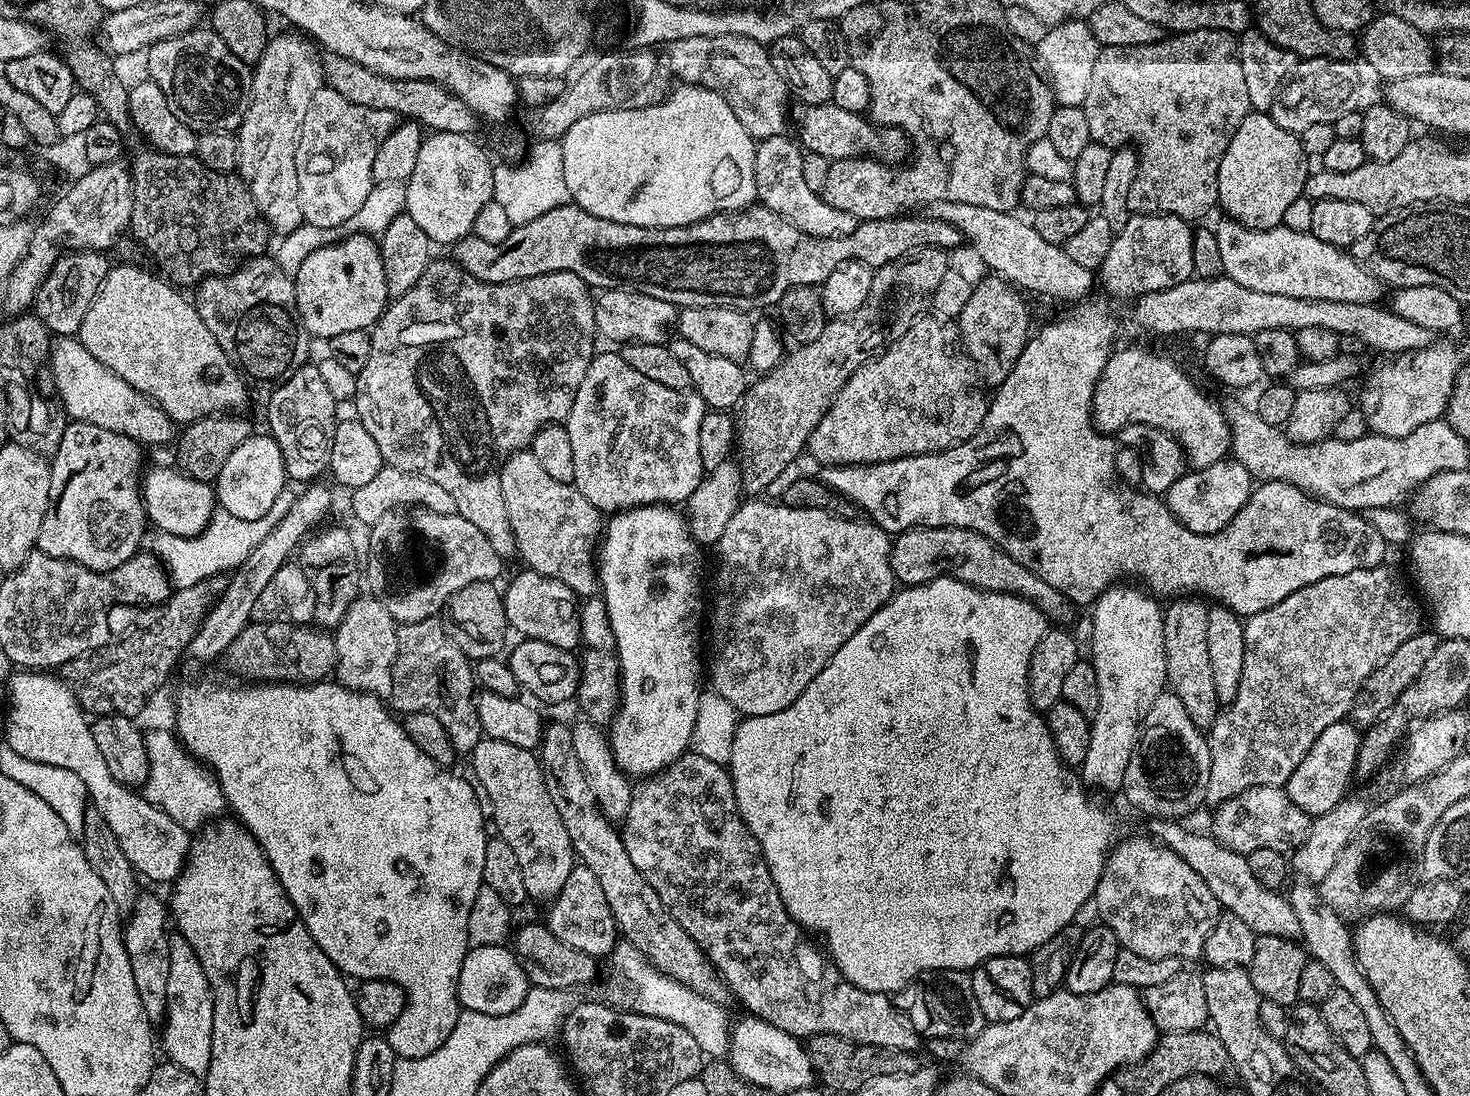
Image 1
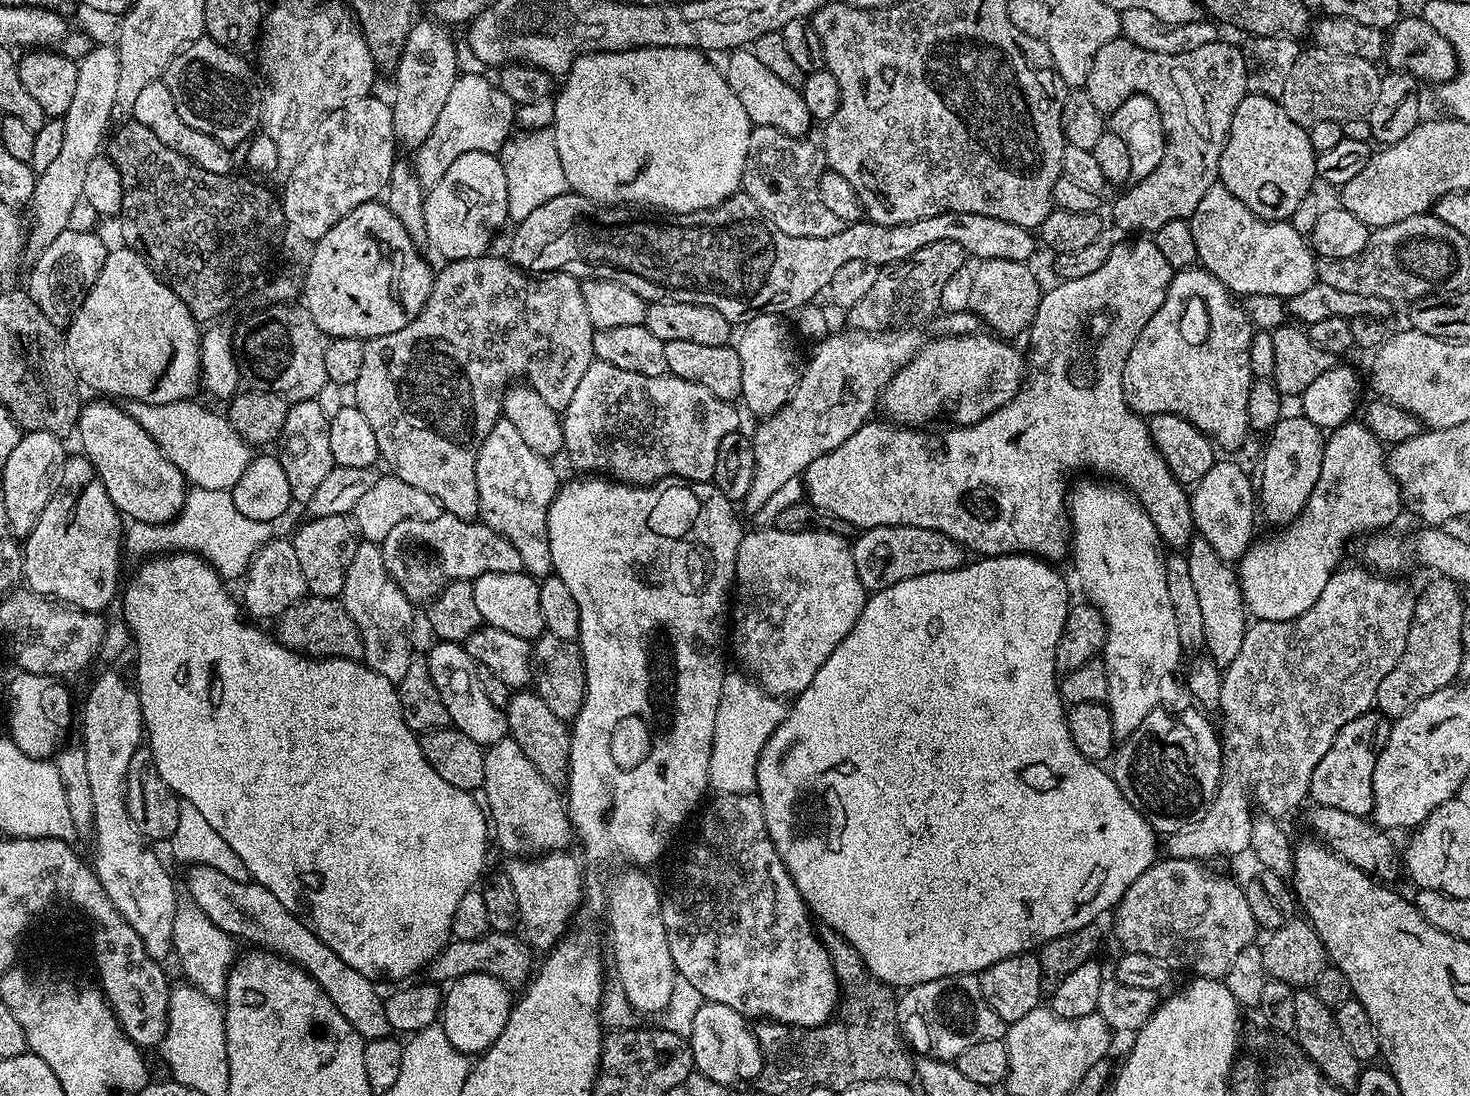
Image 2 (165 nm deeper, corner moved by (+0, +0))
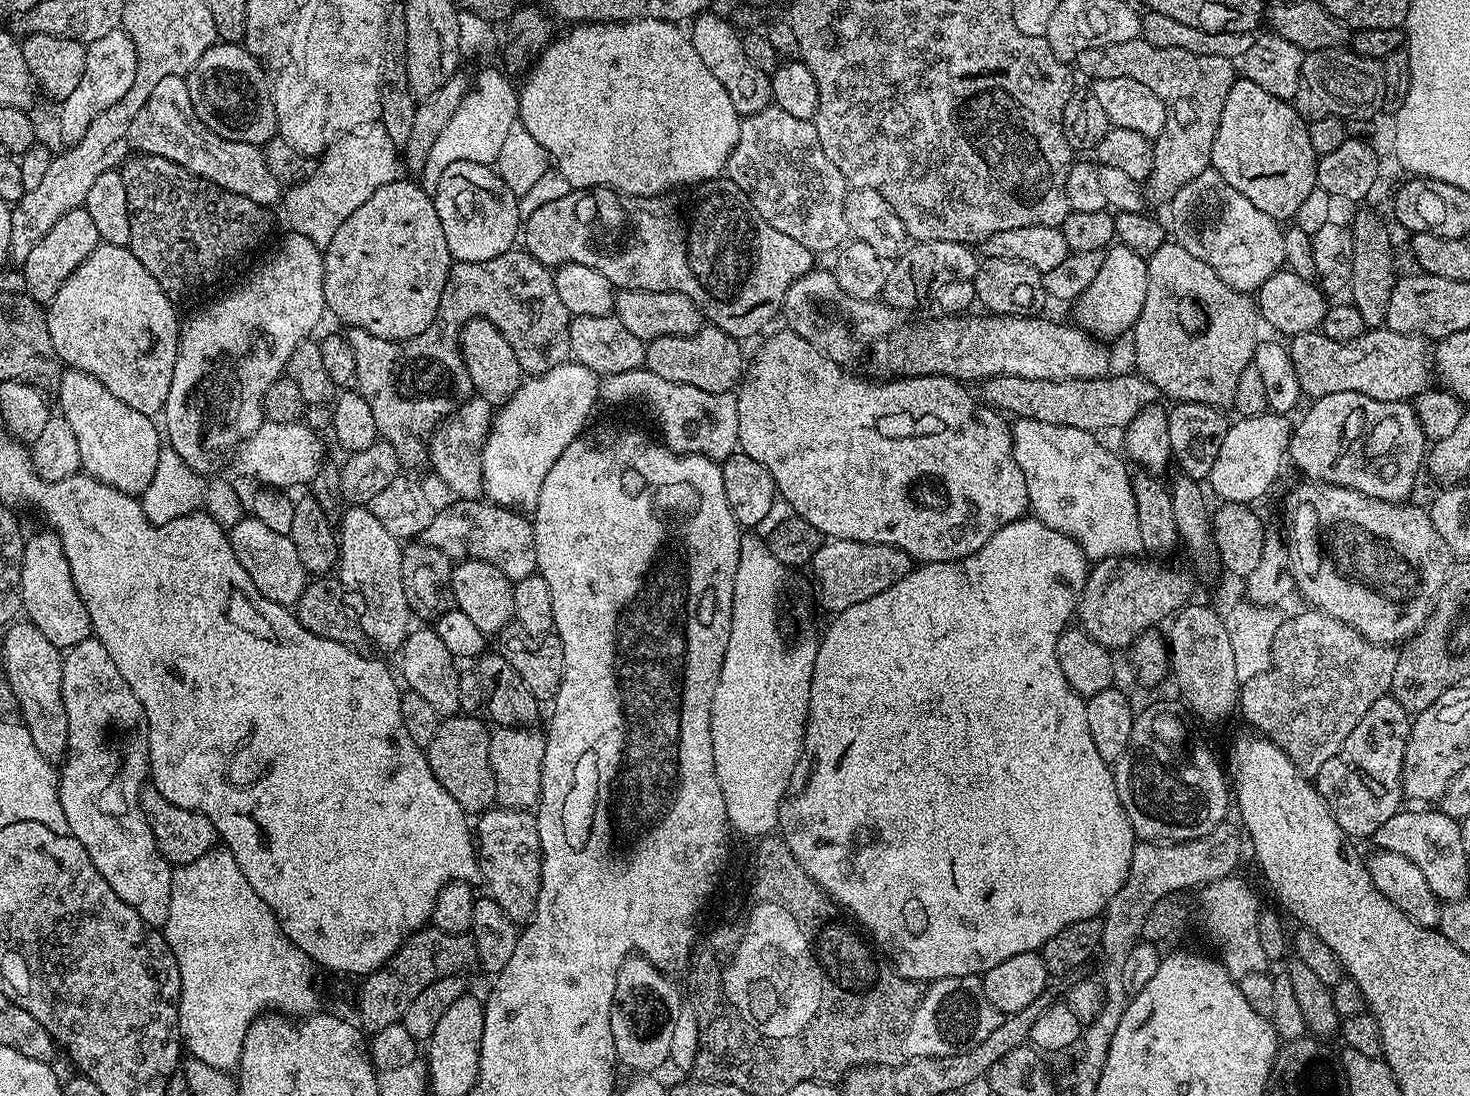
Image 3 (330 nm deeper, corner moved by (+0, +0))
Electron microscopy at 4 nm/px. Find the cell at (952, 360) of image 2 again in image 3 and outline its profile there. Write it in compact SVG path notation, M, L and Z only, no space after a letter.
M1139 374L1131 375L1113 375L1111 378L1098 380L1039 380L994 376L983 381L982 400L985 405L1021 420L1070 426L1093 434L1100 434L1103 428L1124 430L1130 421L1138 418L1138 414L1147 404L1157 403L1158 400L1156 387L1150 381Z

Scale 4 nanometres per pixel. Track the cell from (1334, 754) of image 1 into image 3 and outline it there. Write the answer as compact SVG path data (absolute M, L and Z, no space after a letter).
M1391 694L1378 698L1378 702L1362 714L1362 722L1350 730L1350 738L1342 742L1342 750L1314 777L1317 790L1347 836L1375 837L1378 826L1401 811L1402 762L1412 721L1410 713Z

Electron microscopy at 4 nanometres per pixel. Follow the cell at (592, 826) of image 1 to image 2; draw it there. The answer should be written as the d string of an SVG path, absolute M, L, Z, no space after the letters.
M516 690L509 695L508 707L508 736L518 746L522 746L522 754L538 766L538 770L555 788L563 789L568 782L568 763L570 762L570 742L572 733L569 725L542 698L535 690Z

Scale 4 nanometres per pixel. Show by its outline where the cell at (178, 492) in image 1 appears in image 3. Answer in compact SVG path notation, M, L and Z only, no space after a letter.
M68 368L58 381L60 388L59 415L70 422L78 441L81 469L98 482L114 486L128 496L139 497L150 484L157 469L162 445L162 432L157 421L126 406L122 398L114 398L98 378L77 368Z

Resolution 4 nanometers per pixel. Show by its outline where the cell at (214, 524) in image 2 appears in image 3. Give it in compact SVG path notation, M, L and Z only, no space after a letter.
M161 445L157 469L154 470L150 484L140 495L143 512L146 514L147 520L152 524L165 525L167 522L172 522L176 517L193 515L203 507L202 502L206 496L208 500L206 511L209 516L214 517L216 522L225 528L236 525L243 515L242 504L237 492L222 480L212 483L207 492L204 484L205 481L186 466L185 460L171 445Z

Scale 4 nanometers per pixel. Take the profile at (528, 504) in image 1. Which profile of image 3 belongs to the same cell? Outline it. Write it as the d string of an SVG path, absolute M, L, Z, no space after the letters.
M475 394L468 397L451 416L436 425L427 441L427 459L432 460L432 468L440 475L440 480L453 492L453 497L474 500L483 493L484 479L480 465L480 452L484 449L484 439L492 427L493 405Z

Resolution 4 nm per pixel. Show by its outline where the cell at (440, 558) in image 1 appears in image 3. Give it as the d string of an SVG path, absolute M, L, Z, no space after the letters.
M484 498L474 500L457 499L456 504L440 508L430 525L423 532L421 541L442 549L453 562L462 560L481 560L498 566L502 574L513 582L537 575L536 539L532 520L519 511L503 508Z

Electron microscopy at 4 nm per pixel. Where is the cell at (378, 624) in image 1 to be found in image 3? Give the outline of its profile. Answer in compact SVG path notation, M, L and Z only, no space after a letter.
M348 506L343 509L342 515L338 521L338 543L340 545L340 559L338 561L338 573L340 572L340 577L338 577L338 583L341 588L344 589L345 593L354 595L360 599L360 612L358 608L358 619L362 630L368 636L369 640L372 641L375 651L380 652L396 652L399 653L403 649L406 638L409 634L414 631L414 617L410 606L406 602L406 590L402 590L402 558L404 553L402 551L401 541L394 538L394 534L390 534L390 530L386 530L386 526L382 526L382 522L378 522L378 518L374 518L371 507L368 506Z

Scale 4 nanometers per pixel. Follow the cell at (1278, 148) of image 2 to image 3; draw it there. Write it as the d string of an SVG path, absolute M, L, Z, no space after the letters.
M1237 78L1234 86L1230 86L1230 94L1226 94L1226 106L1222 106L1222 118L1218 122L1218 134L1214 134L1211 167L1217 174L1230 186L1234 186L1238 194L1246 194L1246 198L1250 198L1250 202L1254 202L1262 214L1270 214L1270 218L1277 222L1288 222L1295 217L1306 194L1318 186L1317 159L1314 146L1310 146L1308 120L1289 101L1274 98L1274 94L1262 90L1262 86L1255 82Z

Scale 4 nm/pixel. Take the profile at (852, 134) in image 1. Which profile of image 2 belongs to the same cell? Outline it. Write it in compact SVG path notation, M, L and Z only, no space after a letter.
M736 50L729 56L732 57L728 60L728 68L723 69L724 76L728 79L730 90L738 94L738 102L742 102L755 127L770 126L791 136L807 137L811 133L808 131L814 126L814 119L797 85L782 82L782 78L766 70L766 66L754 58L751 50Z

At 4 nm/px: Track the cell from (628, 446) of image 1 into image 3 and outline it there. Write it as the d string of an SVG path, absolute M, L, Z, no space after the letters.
M642 367L626 370L626 374L605 376L600 382L600 400L608 404L637 404L652 415L659 439L671 452L679 456L705 456L723 462L737 451L738 402L732 392L698 390L682 382L658 378L658 374Z

